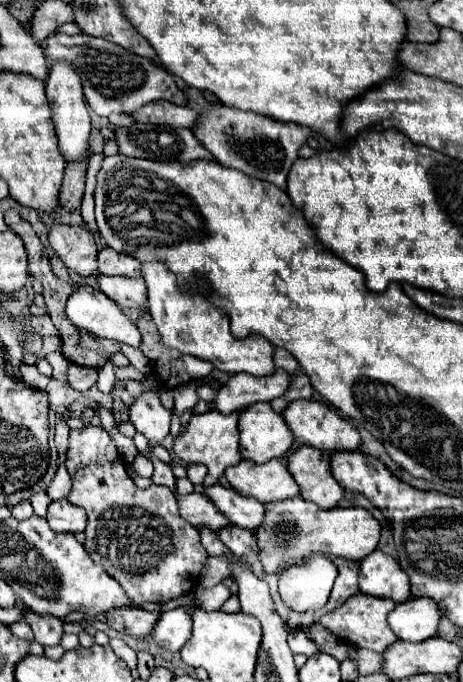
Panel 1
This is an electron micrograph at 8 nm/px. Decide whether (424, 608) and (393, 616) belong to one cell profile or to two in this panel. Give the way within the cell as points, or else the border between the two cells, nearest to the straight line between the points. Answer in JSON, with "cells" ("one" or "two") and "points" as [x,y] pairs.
{"cells":"one","points":[[410,618]]}

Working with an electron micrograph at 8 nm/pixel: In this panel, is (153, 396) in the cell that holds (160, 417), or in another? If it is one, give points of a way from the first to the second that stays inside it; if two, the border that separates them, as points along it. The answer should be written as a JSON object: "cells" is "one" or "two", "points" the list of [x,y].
{"cells":"one","points":[[156,407]]}

